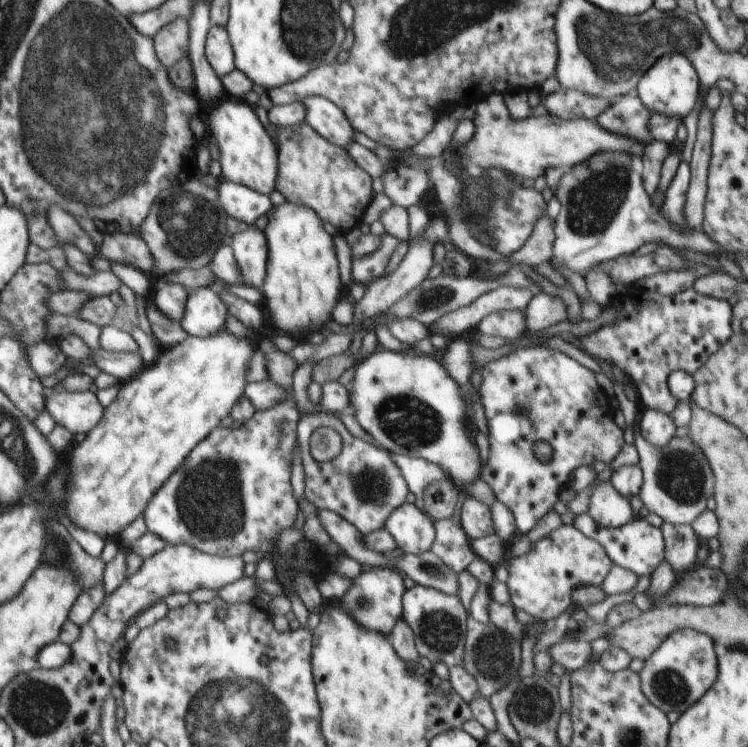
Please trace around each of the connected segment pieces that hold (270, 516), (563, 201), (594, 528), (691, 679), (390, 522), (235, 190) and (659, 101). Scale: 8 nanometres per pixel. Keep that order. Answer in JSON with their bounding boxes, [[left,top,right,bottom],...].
[[145,339,301,556],[548,152,726,276],[572,513,666,578],[639,628,718,715],[384,503,435,554],[218,180,273,226],[635,54,699,121]]

